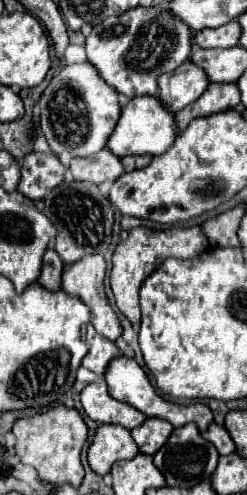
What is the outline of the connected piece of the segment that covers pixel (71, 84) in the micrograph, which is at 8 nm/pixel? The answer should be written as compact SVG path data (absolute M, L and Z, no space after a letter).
M82 62L68 64L50 80L48 88L40 96L38 112L40 130L52 152L60 154L66 148L72 156L90 156L106 146L106 138L112 134L120 118L120 104L118 94L98 78L94 66Z

